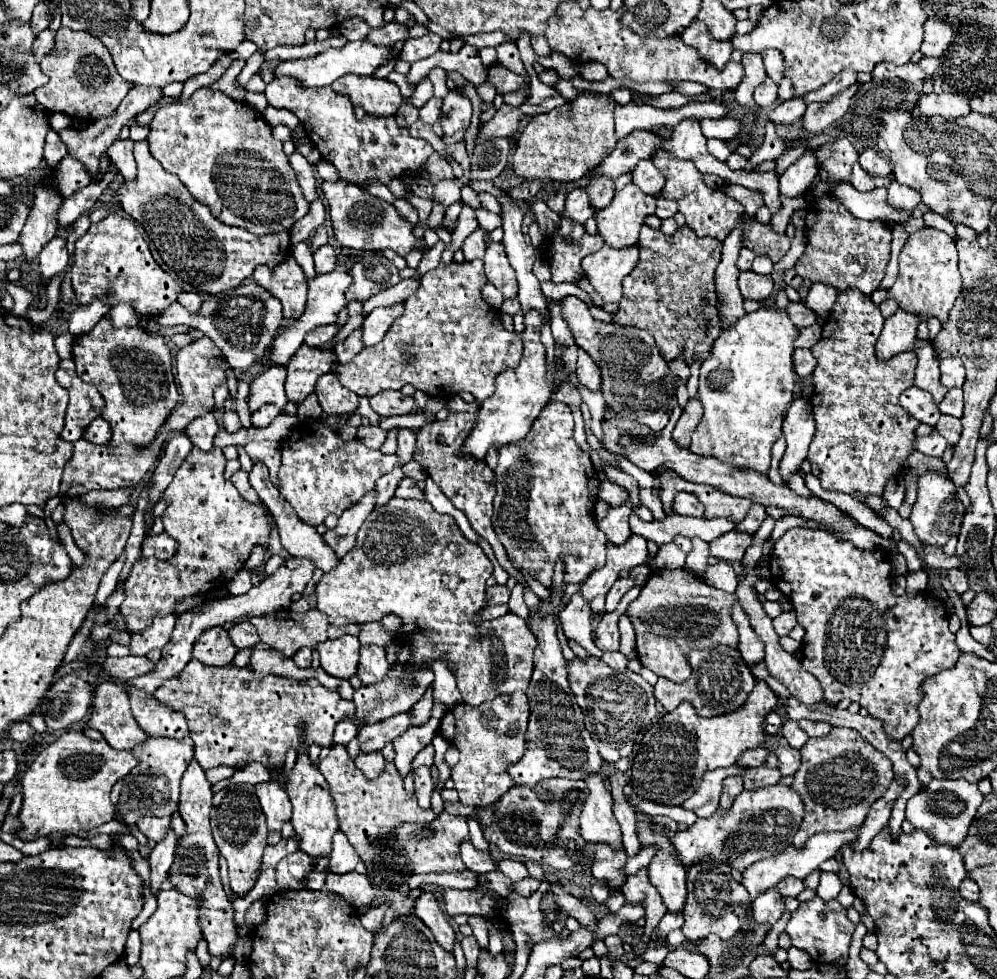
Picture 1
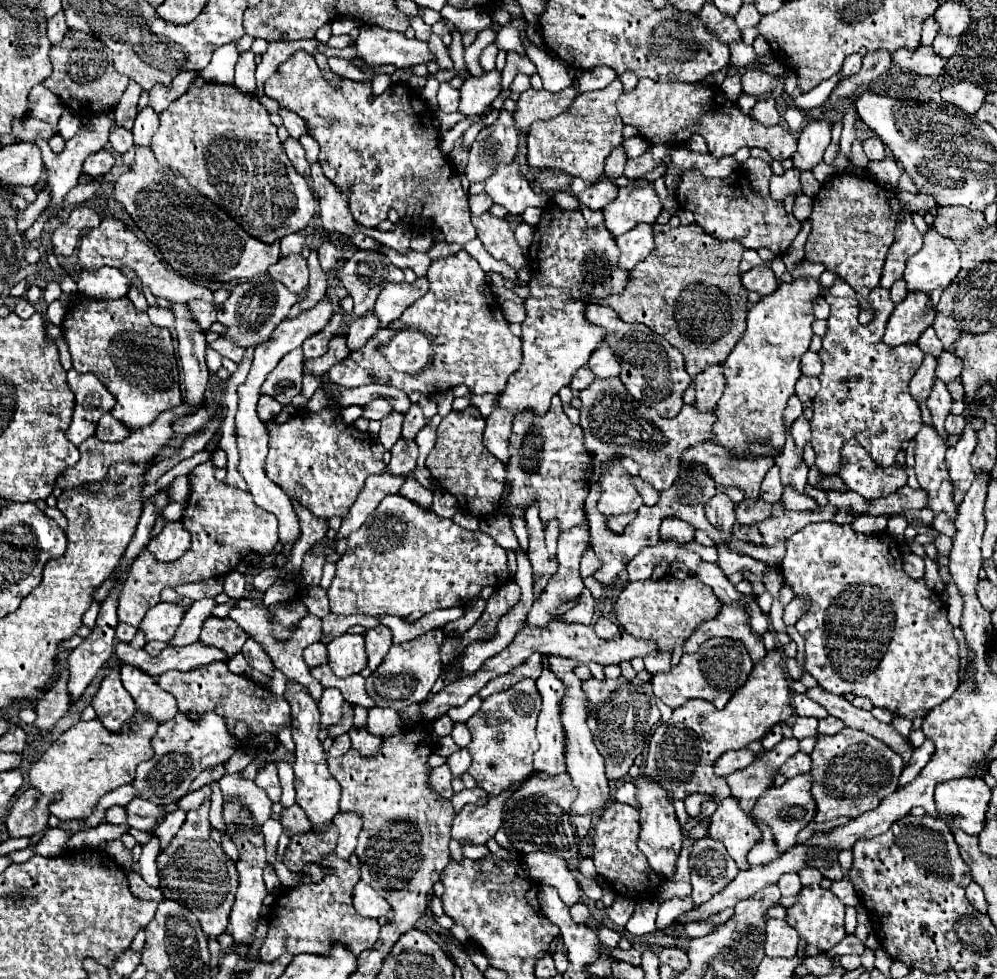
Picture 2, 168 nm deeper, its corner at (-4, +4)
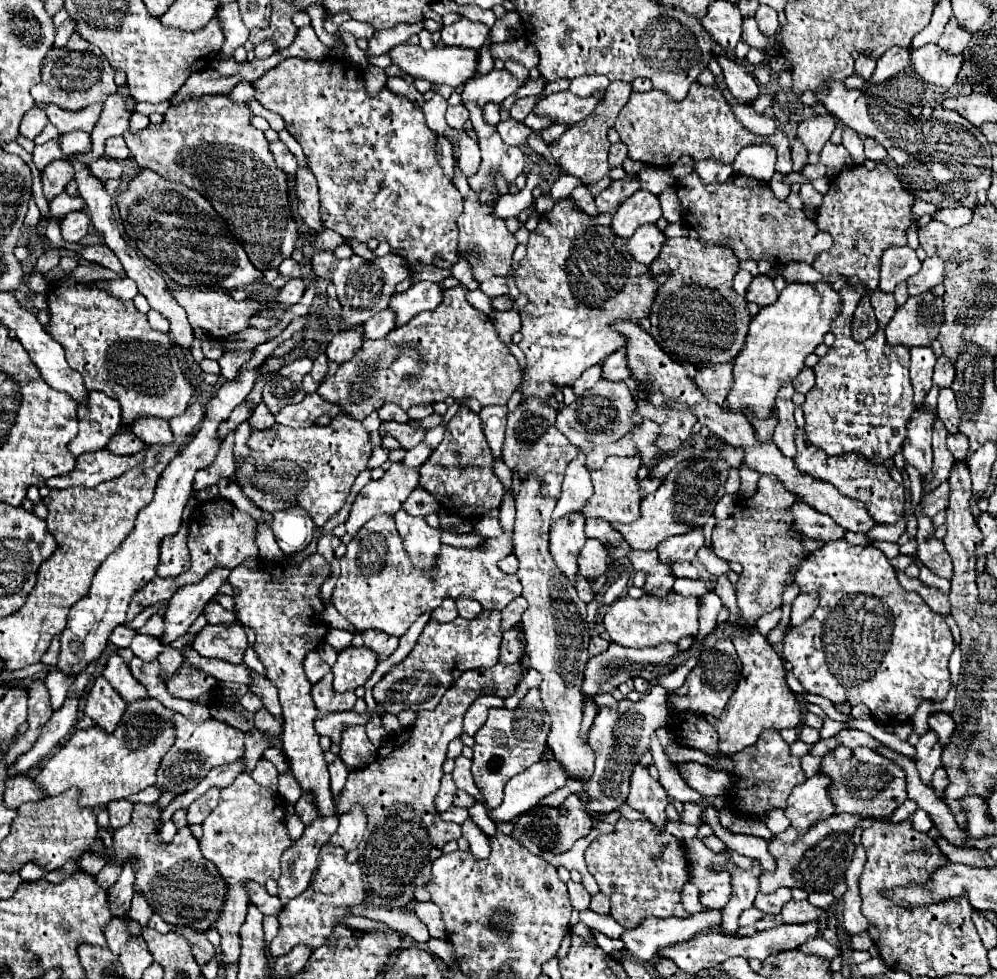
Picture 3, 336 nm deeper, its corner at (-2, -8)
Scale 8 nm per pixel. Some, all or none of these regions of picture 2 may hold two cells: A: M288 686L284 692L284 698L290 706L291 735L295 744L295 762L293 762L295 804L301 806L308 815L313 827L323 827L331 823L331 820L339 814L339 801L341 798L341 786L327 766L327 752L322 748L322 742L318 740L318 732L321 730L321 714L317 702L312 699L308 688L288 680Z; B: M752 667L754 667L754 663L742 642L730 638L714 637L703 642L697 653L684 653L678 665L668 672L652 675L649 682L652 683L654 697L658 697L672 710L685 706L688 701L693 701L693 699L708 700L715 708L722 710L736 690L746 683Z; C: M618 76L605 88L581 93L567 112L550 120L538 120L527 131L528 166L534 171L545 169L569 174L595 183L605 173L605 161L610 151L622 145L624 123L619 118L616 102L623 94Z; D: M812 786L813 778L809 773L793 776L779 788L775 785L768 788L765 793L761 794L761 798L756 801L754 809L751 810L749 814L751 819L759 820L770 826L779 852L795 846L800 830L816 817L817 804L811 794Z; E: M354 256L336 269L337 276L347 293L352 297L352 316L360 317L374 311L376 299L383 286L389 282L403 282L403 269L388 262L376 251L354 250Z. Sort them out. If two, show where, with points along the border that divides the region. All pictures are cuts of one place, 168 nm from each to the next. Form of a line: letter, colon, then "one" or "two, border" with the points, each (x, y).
A: one
B: one
C: one
D: one
E: one

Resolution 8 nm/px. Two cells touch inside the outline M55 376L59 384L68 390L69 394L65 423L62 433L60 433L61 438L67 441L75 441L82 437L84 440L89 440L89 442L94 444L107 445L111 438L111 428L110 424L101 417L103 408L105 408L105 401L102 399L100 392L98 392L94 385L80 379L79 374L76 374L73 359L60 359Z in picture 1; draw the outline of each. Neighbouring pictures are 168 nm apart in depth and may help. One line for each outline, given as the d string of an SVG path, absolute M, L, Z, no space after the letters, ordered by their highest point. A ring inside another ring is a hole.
M60 359L55 376L69 394L65 423L60 436L67 441L79 440L90 422L102 415L105 401L94 385L81 380L79 374L76 374L73 359Z
M97 416L84 430L82 438L94 444L107 445L111 438L110 424L101 416Z

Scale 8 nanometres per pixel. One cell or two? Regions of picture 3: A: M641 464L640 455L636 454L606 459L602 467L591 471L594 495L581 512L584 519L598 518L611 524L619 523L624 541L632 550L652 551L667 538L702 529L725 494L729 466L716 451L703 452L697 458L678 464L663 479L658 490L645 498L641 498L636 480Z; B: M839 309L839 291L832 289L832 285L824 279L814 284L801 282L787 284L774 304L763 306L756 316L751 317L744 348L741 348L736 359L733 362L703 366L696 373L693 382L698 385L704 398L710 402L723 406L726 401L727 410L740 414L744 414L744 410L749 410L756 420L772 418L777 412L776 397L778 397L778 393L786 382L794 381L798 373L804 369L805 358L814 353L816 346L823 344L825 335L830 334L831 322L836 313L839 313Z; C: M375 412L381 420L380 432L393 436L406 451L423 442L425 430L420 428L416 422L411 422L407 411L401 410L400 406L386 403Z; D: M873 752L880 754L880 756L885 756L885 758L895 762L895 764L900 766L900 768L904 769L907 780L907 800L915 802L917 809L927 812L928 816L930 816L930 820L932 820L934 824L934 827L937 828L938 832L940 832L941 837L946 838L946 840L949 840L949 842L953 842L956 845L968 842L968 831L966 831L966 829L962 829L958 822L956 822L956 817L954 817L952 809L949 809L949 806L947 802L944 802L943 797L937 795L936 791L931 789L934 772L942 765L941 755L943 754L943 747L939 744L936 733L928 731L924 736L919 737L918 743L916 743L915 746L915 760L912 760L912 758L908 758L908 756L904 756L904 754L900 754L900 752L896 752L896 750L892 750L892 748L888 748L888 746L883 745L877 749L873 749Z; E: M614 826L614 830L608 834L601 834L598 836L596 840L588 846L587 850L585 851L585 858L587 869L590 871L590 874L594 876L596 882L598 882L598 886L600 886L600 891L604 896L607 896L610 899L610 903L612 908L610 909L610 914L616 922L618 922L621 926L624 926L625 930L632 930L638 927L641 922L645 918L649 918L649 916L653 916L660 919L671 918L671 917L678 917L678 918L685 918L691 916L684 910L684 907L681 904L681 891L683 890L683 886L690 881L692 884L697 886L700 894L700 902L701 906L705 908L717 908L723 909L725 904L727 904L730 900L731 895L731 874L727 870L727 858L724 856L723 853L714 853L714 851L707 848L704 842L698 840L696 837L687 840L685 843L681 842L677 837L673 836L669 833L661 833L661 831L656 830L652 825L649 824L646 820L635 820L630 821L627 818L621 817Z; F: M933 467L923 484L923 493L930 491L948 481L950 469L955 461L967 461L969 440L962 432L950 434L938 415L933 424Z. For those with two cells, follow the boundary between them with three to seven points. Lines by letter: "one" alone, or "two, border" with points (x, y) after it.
A: two, border (642, 498), (640, 500), (640, 514), (637, 519), (624, 523), (621, 526)
B: two, border (733, 362), (732, 382), (725, 398), (726, 400)
C: two, border (381, 421), (396, 421), (410, 422)
D: two, border (915, 760), (914, 764), (919, 778), (925, 785), (930, 787)
E: two, border (683, 843), (687, 862), (689, 880)
F: two, border (949, 433), (946, 436), (946, 447), (955, 460)

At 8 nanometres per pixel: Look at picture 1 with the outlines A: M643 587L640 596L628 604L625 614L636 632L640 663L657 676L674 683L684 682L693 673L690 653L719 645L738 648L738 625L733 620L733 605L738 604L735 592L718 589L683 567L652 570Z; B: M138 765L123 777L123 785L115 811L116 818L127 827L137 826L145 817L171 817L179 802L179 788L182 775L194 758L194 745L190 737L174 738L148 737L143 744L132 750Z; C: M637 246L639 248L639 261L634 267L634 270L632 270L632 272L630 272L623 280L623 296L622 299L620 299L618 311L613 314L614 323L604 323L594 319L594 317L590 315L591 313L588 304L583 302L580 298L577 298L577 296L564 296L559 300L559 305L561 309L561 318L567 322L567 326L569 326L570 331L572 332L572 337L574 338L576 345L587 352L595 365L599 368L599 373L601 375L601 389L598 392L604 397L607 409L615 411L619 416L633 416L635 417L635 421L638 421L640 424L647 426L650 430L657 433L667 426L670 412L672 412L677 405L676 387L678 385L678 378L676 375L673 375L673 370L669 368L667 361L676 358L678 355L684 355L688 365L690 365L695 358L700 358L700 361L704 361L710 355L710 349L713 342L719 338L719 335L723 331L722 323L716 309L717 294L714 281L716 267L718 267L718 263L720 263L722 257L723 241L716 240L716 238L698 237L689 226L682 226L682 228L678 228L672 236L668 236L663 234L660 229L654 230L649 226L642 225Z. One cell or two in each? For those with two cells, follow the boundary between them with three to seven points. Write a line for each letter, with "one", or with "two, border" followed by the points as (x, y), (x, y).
A: one
B: one
C: two, border (614, 323), (617, 322), (644, 329), (653, 338), (662, 357), (666, 361)

